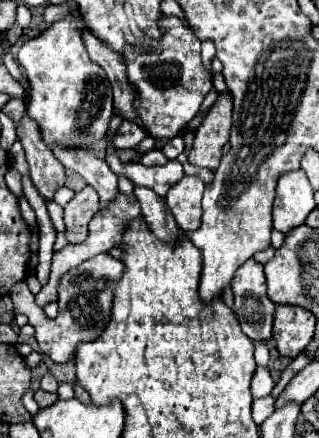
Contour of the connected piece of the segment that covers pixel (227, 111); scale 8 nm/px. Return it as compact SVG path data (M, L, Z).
M230 91L218 93L214 105L204 111L204 119L194 133L194 145L188 155L190 163L216 171L222 147L228 143L232 127L232 95Z

